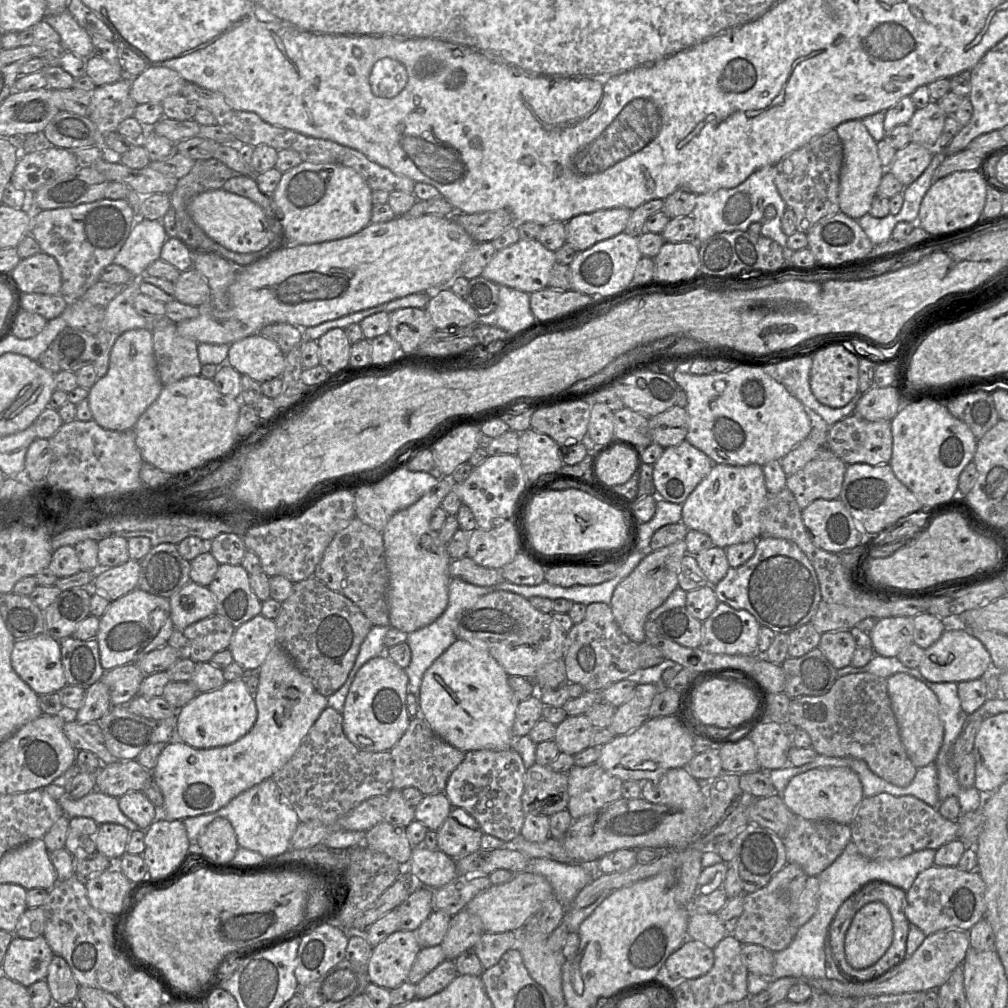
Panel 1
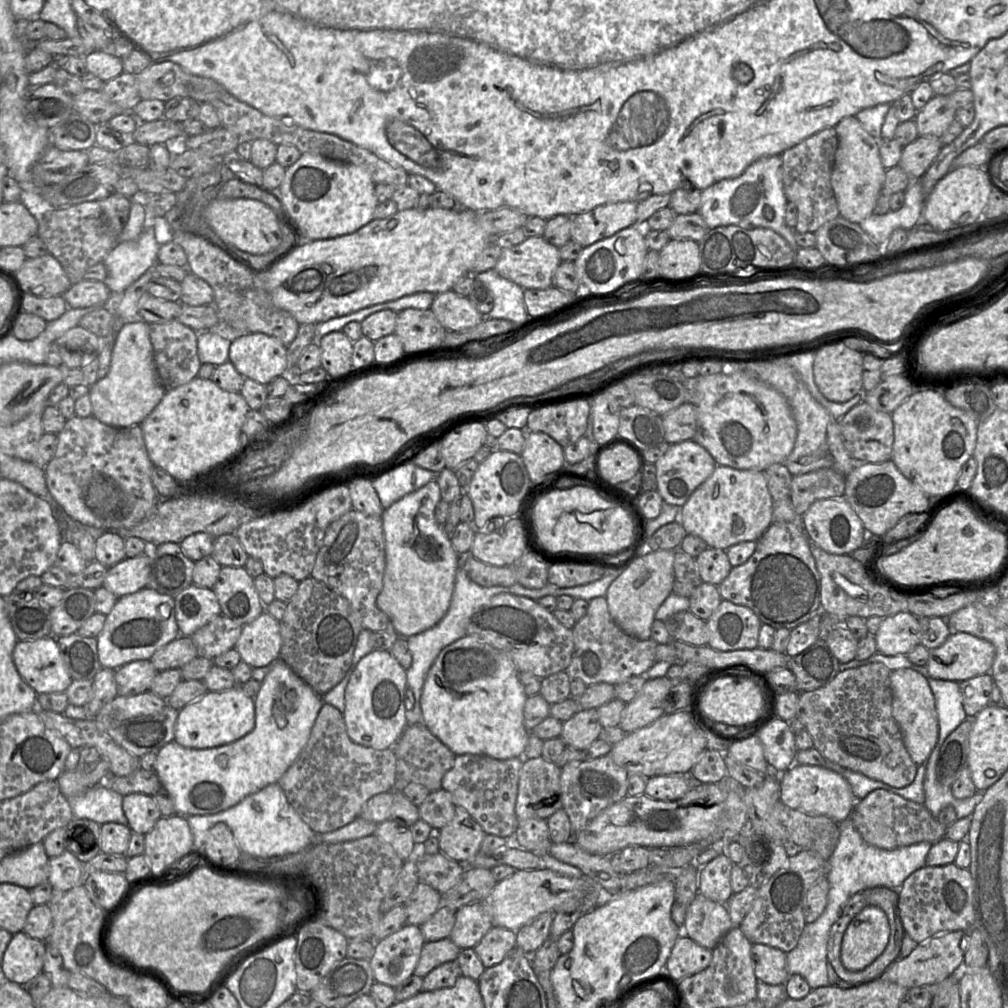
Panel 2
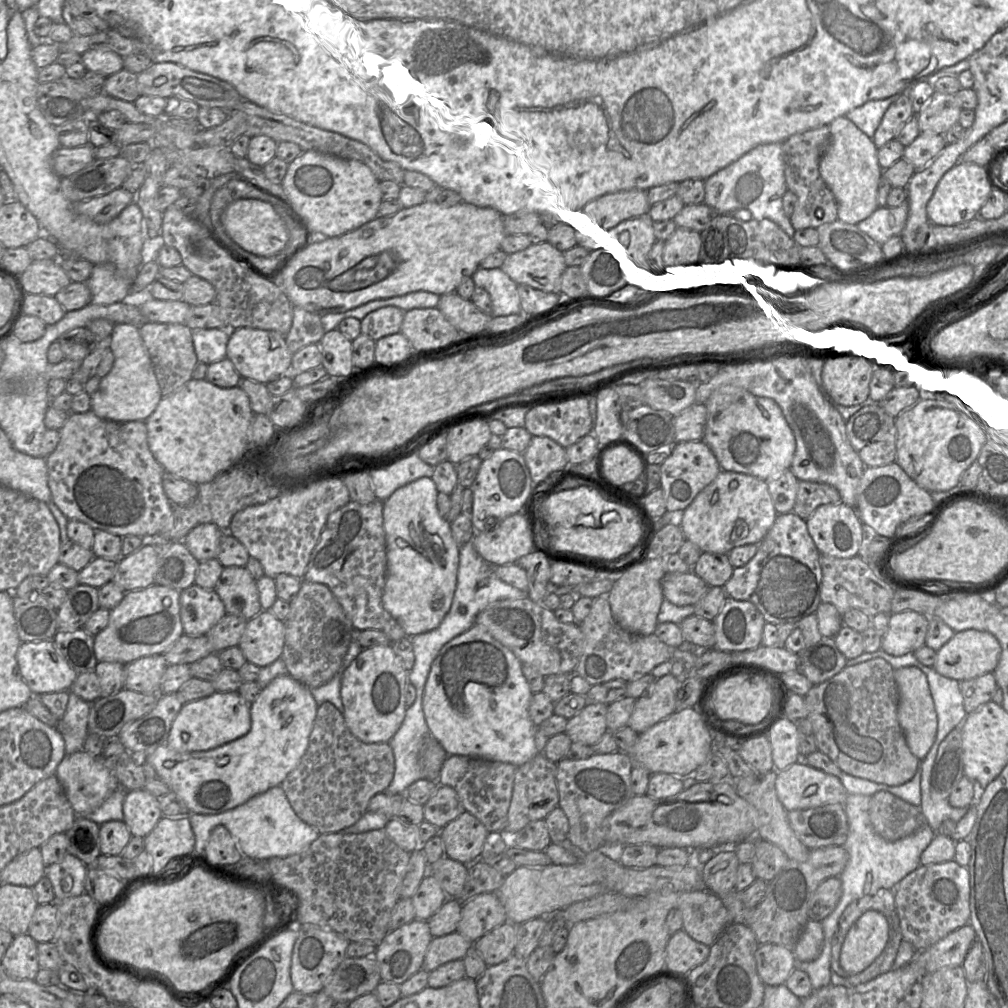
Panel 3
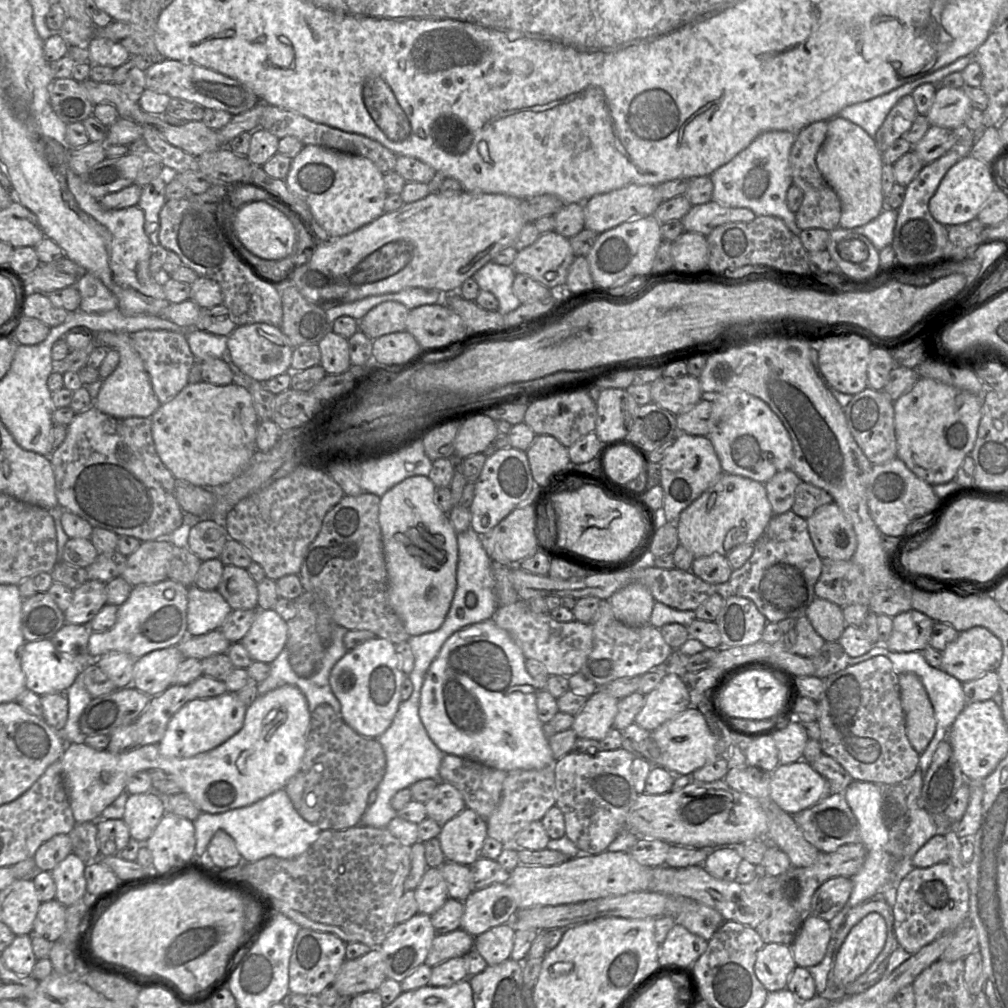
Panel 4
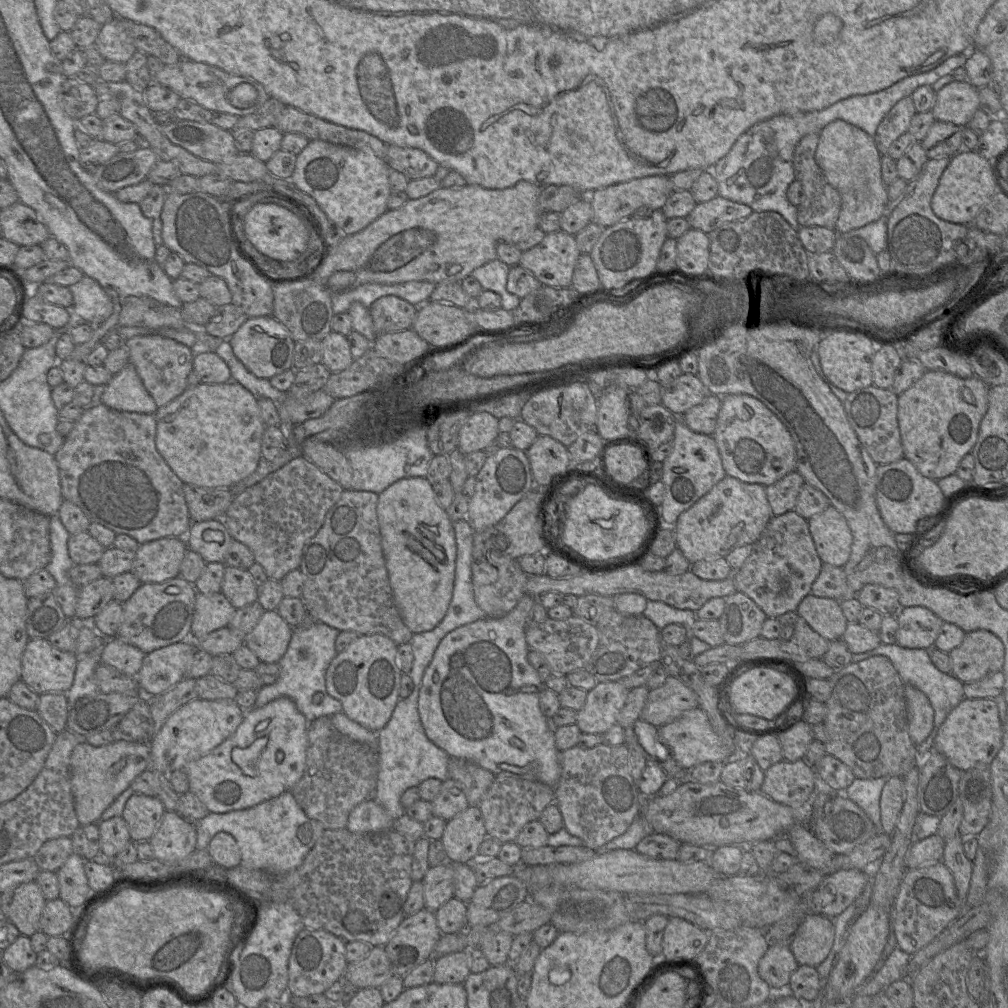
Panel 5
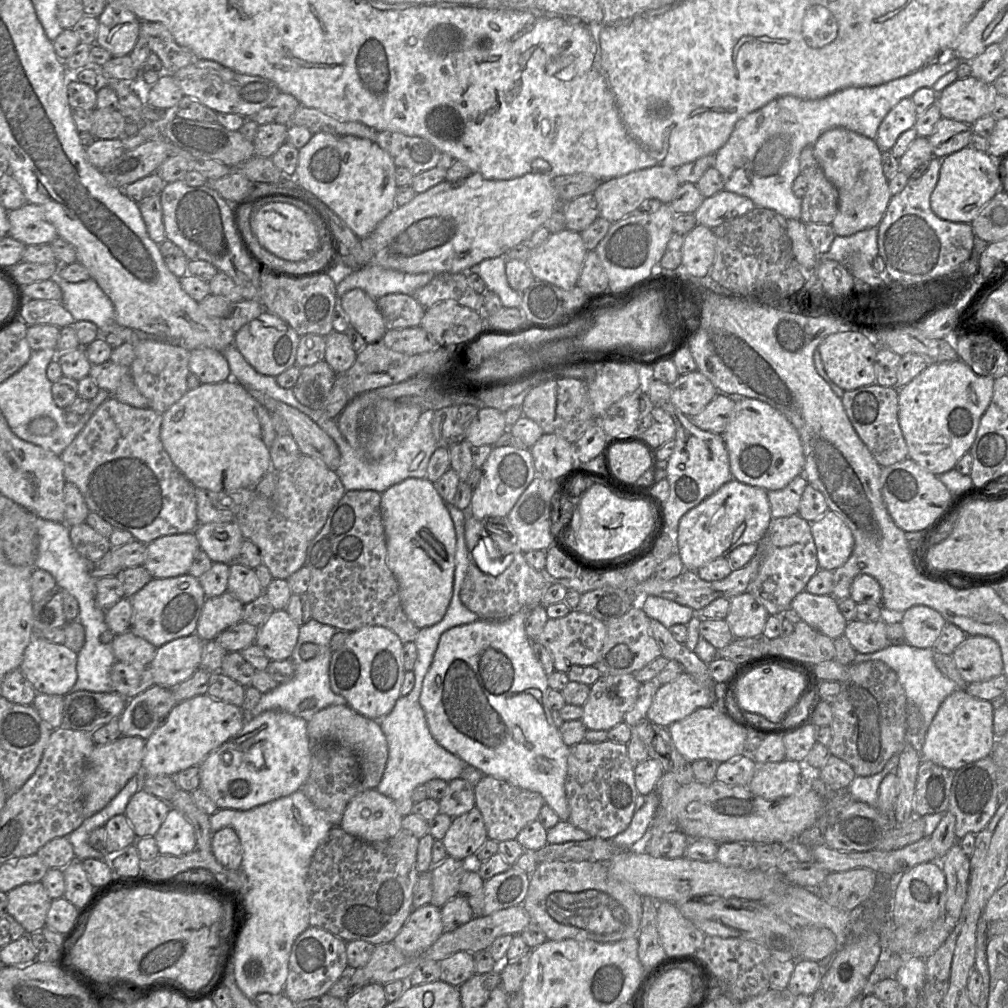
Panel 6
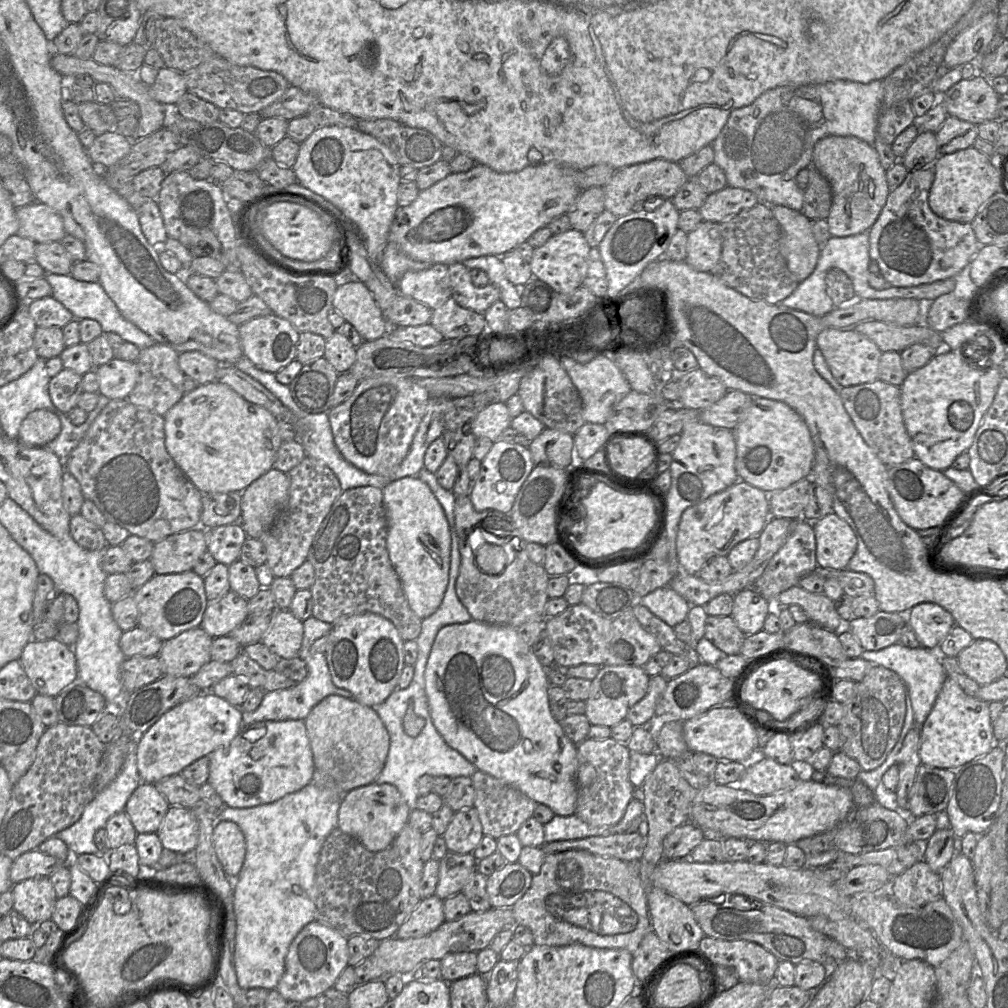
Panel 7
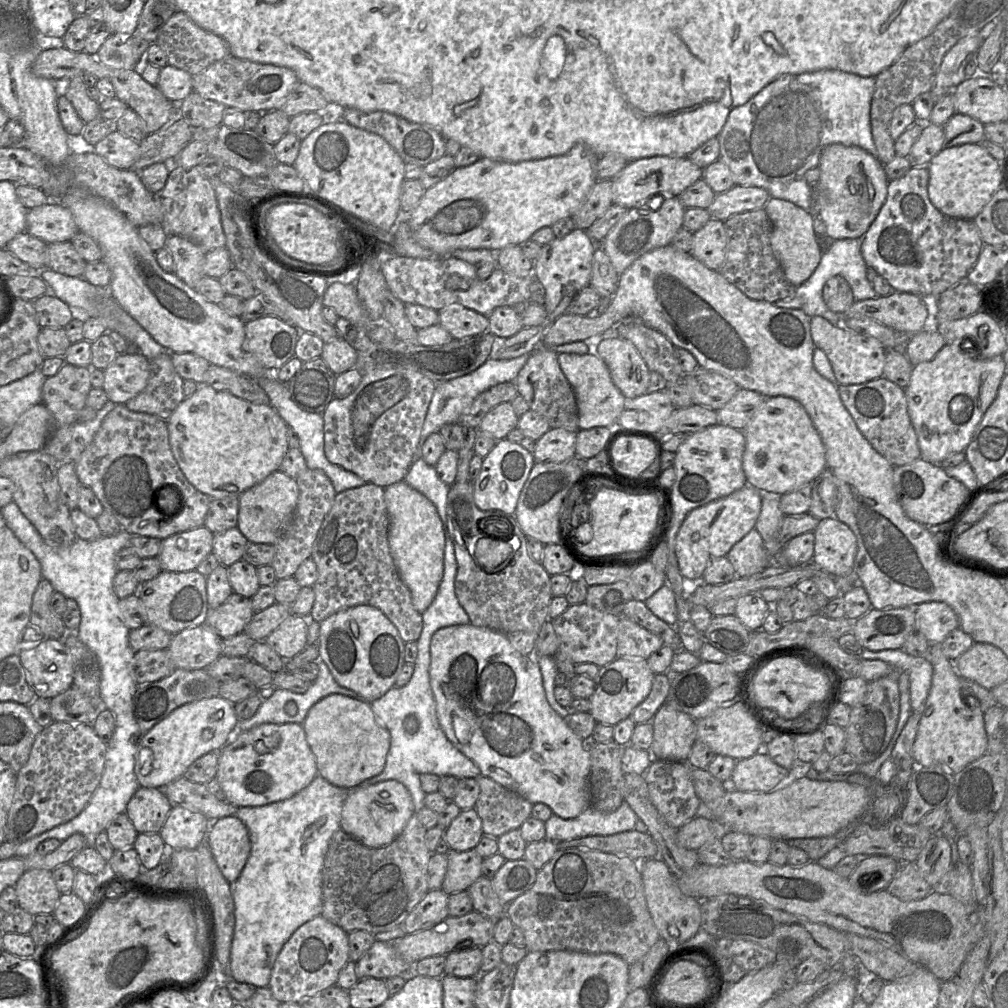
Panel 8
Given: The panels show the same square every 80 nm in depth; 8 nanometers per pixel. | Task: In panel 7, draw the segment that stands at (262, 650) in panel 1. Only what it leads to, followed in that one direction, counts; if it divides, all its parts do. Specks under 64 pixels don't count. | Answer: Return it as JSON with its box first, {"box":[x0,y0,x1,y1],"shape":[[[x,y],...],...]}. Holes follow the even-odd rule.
{"box":[261,610,303,659],"shape":[[[277,610],[271,615],[268,630],[261,642],[279,659],[290,659],[298,656],[303,633],[303,621],[289,610]]]}

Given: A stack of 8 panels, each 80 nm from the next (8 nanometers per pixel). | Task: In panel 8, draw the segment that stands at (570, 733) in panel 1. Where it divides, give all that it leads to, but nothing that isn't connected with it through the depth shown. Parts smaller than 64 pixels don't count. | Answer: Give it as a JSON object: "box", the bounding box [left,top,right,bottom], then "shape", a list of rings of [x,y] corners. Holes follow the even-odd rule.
{"box":[589,658,654,726],"shape":[[[616,658],[601,667],[595,682],[595,691],[590,700],[589,713],[596,723],[615,726],[630,717],[632,711],[648,696],[651,691],[654,672],[649,668],[647,659]]]}

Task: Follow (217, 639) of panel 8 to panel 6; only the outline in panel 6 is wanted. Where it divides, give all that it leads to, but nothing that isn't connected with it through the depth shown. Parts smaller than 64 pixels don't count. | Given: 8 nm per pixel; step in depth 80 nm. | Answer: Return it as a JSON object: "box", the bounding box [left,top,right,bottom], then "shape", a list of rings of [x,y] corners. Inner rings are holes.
{"box":[149,633,205,688],"shape":[[[195,633],[174,639],[156,650],[149,664],[154,684],[164,688],[175,688],[200,668],[205,641]]]}

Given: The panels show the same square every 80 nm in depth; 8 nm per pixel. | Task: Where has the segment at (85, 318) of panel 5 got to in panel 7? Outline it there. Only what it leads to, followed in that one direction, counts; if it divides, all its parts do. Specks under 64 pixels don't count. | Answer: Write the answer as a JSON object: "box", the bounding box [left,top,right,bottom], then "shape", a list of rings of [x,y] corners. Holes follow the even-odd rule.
{"box":[44,273,156,350],"shape":[[[46,273],[44,277],[52,288],[51,296],[66,307],[75,319],[89,318],[96,320],[100,324],[103,333],[114,332],[124,341],[136,345],[140,350],[156,343],[149,335],[122,316],[99,282],[79,281],[70,274]]]}

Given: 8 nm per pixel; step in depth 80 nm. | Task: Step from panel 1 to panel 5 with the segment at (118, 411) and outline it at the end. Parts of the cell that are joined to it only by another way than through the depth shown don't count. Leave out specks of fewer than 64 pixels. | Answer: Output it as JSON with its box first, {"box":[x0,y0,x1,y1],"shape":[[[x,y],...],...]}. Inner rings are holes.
{"box":[101,361,158,414],"shape":[[[129,361],[119,372],[113,374],[105,385],[101,403],[126,412],[155,414],[158,409],[135,367]]]}

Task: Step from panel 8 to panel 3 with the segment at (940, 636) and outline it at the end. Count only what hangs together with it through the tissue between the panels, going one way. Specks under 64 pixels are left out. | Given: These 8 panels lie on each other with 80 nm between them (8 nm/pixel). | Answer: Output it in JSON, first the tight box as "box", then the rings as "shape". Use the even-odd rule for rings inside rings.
{"box":[881,611,930,657],"shape":[[[915,611],[890,614],[888,630],[882,637],[881,649],[899,657],[914,653],[925,645],[930,616]]]}

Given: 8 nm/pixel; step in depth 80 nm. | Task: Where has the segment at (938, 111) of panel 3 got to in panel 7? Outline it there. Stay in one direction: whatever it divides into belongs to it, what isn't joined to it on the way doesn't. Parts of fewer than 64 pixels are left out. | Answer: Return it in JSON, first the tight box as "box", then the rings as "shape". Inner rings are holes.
{"box":[939,74,1000,125],"shape":[[[976,74],[970,79],[962,79],[943,95],[939,95],[949,116],[975,125],[999,120],[1000,98],[990,80],[983,74]]]}

